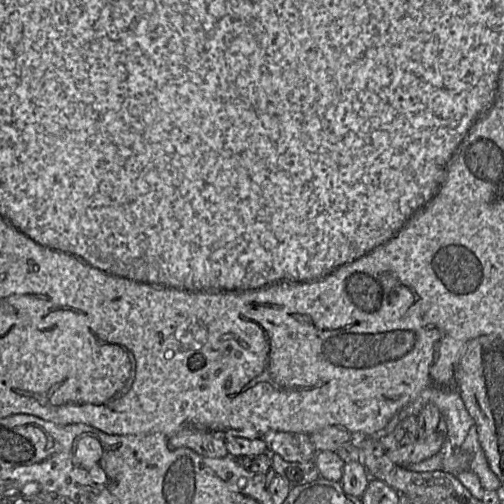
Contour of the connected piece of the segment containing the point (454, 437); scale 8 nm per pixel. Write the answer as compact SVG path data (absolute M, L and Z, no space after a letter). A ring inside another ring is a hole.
M425 389L417 398L402 408L381 431L380 435L391 433L405 418L418 415L428 404L435 405L441 413L438 432L446 437L444 448L458 448L464 442L470 429L475 427L472 416L456 389Z

